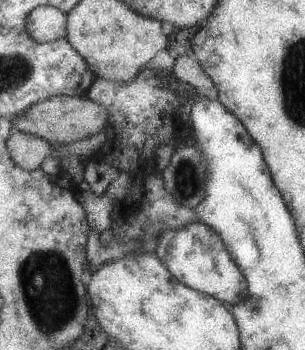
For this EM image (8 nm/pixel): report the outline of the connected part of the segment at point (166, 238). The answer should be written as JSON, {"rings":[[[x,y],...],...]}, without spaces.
{"rings":[[[197,222],[189,224],[187,228],[167,230],[162,234],[156,253],[163,260],[163,264],[170,268],[171,274],[175,278],[195,290],[218,297],[230,307],[237,306],[245,300],[247,297],[245,276],[239,270],[239,266],[233,262],[229,250],[225,248],[223,240],[219,238],[219,234],[213,228],[207,228],[207,224]]]}

